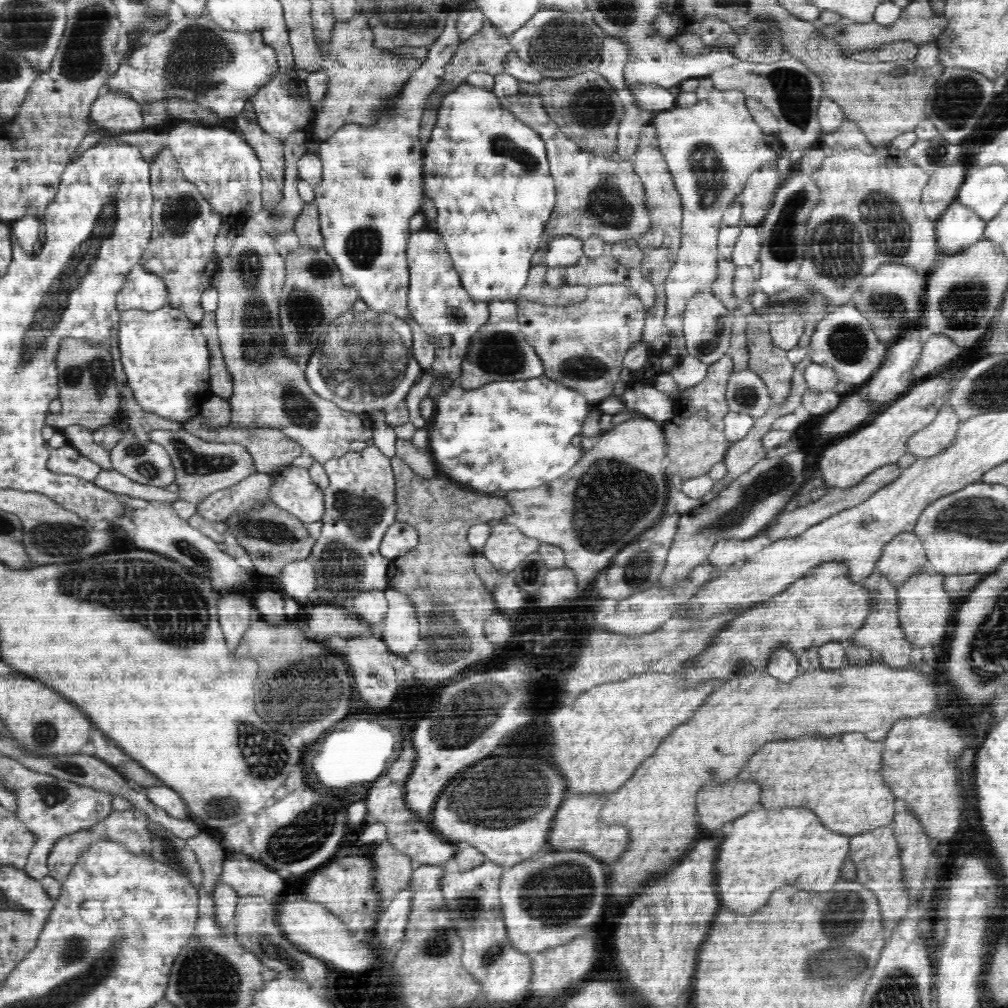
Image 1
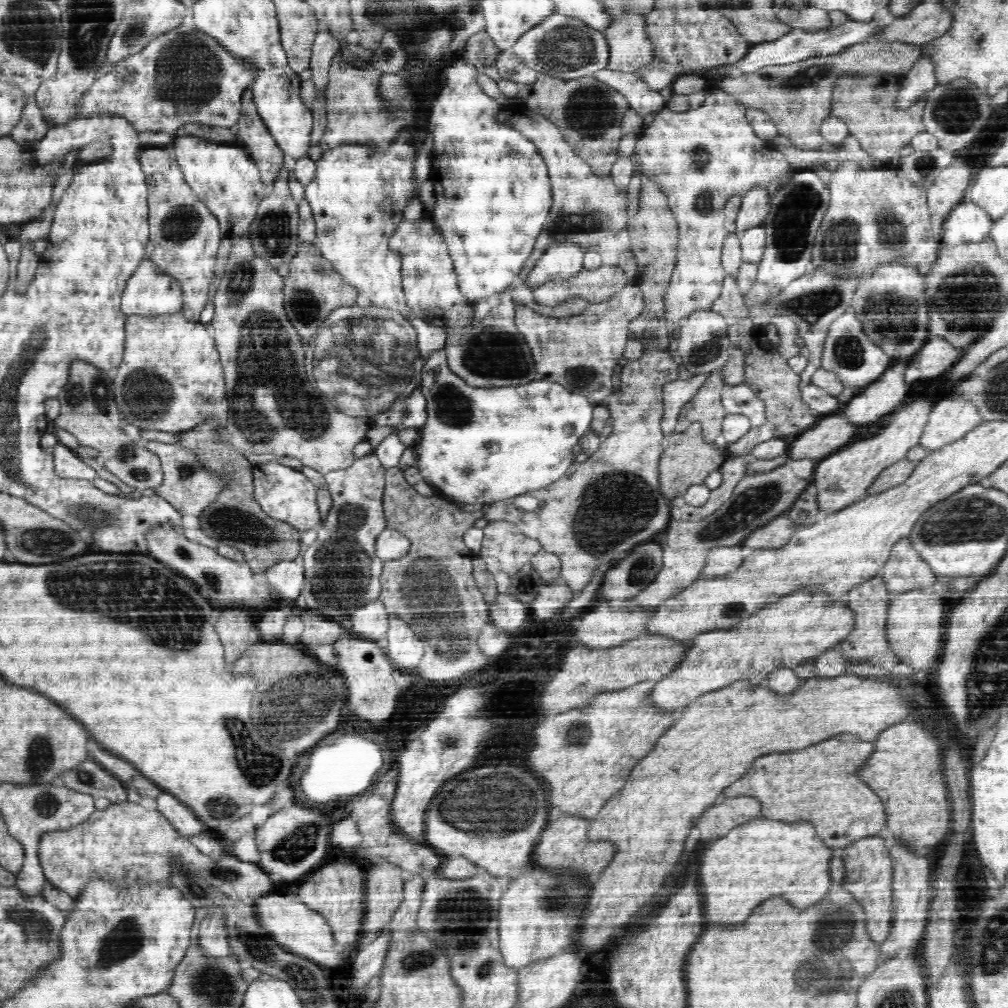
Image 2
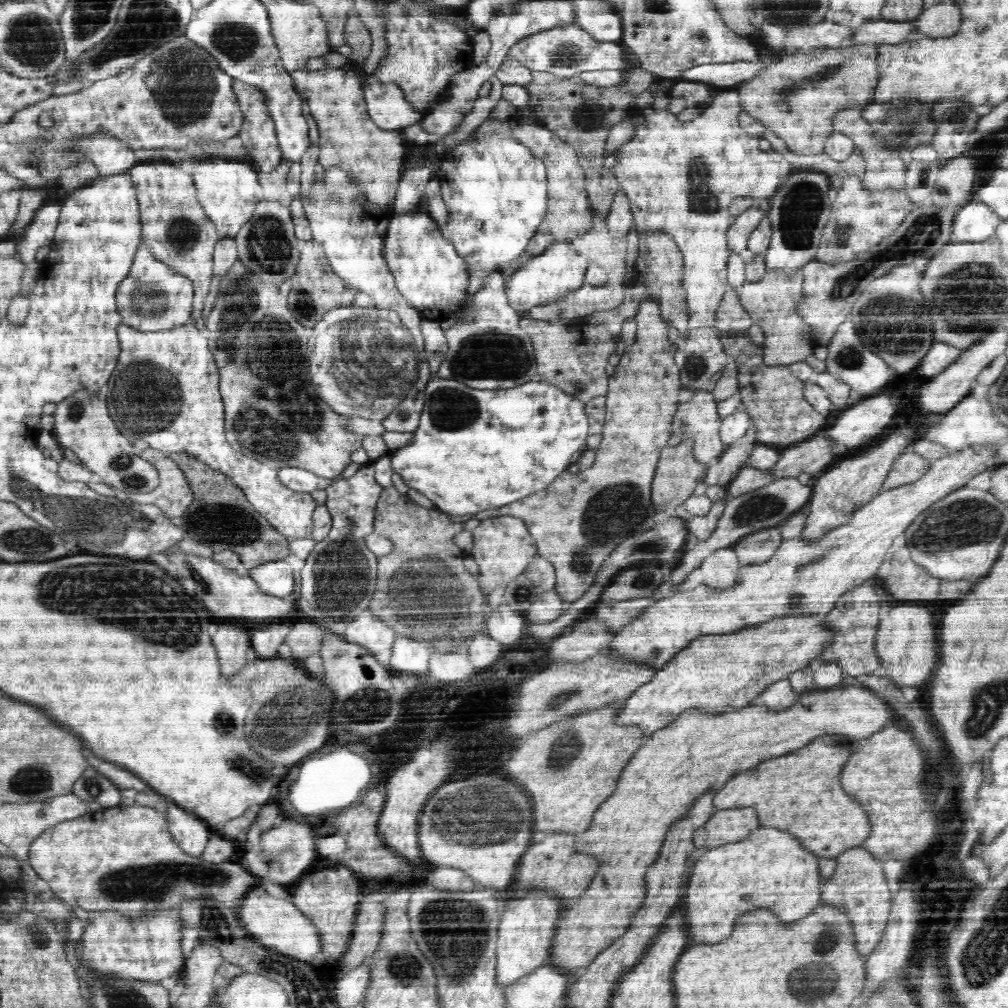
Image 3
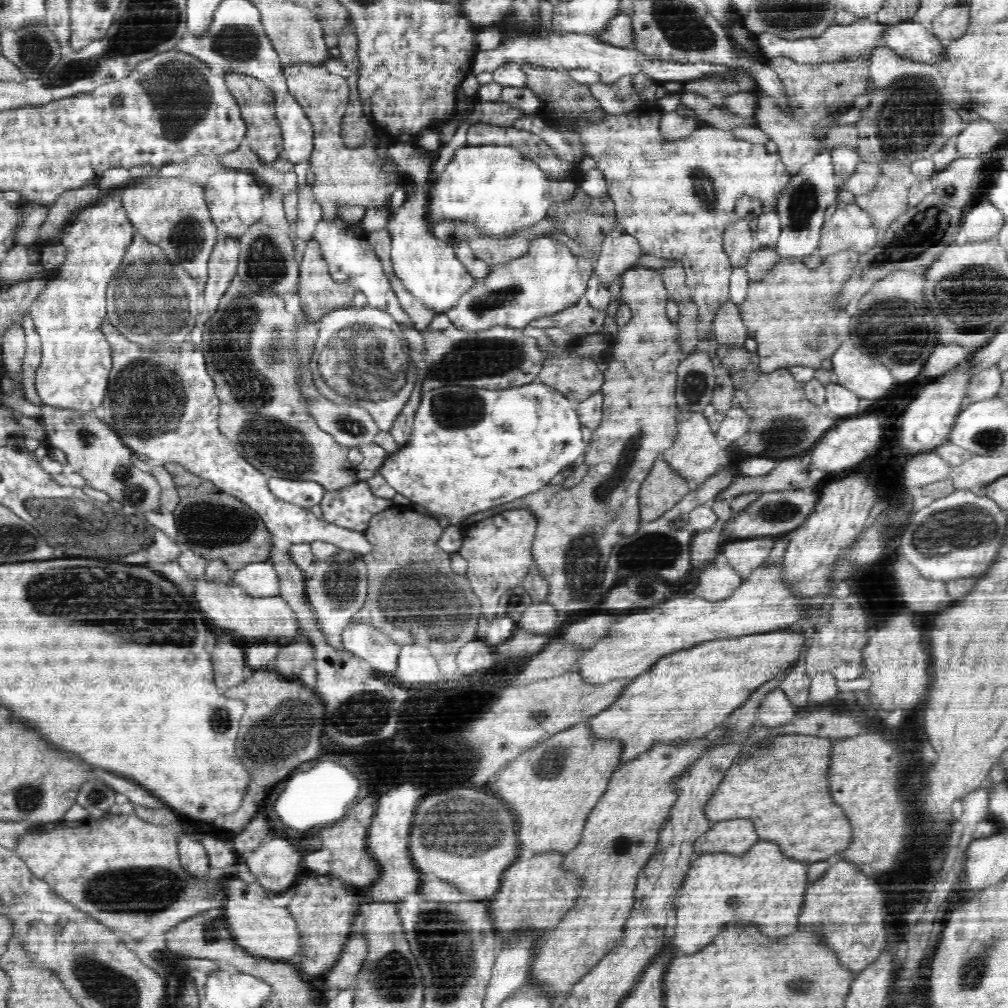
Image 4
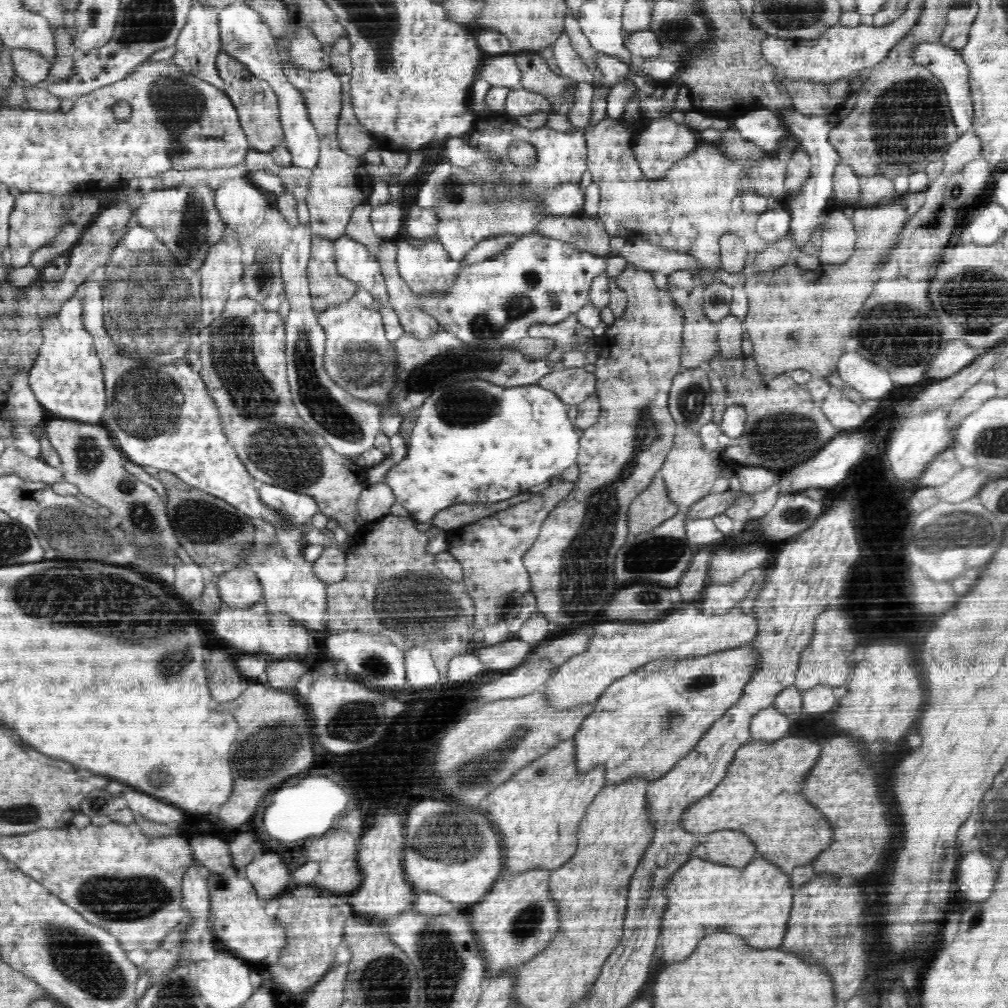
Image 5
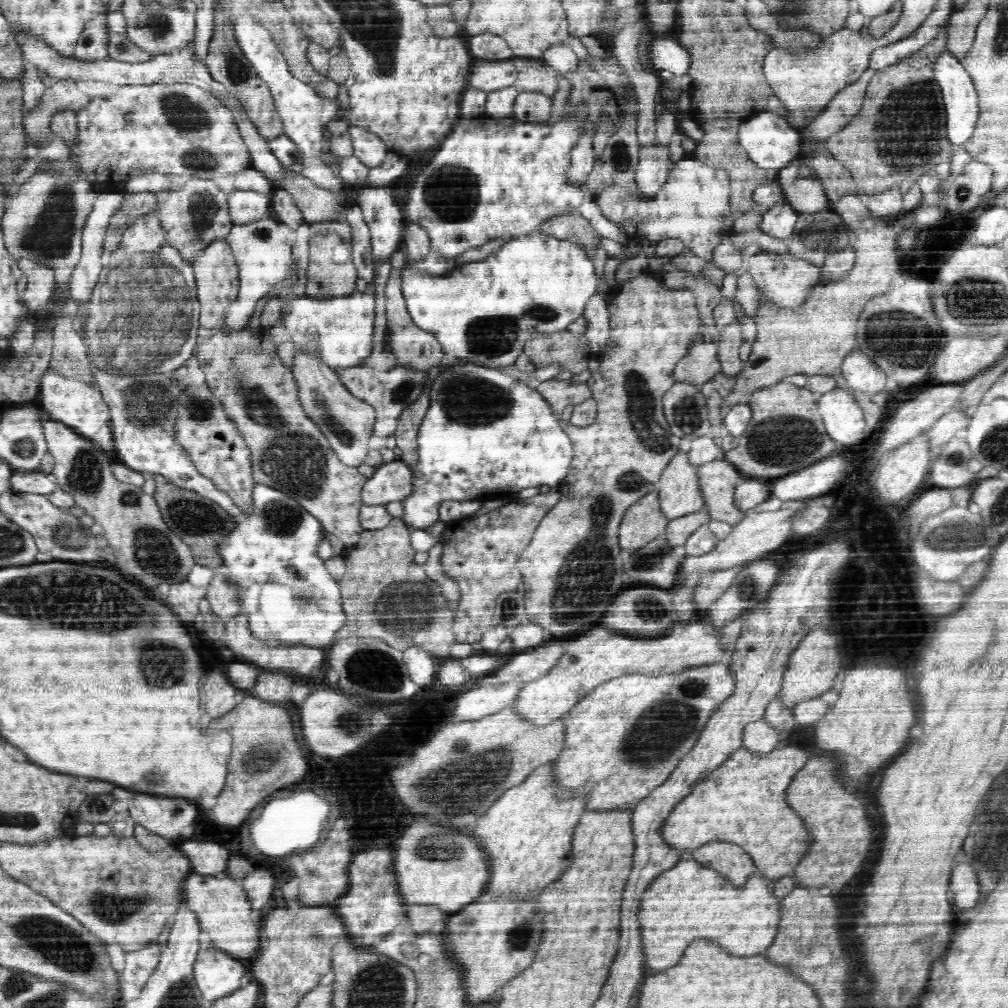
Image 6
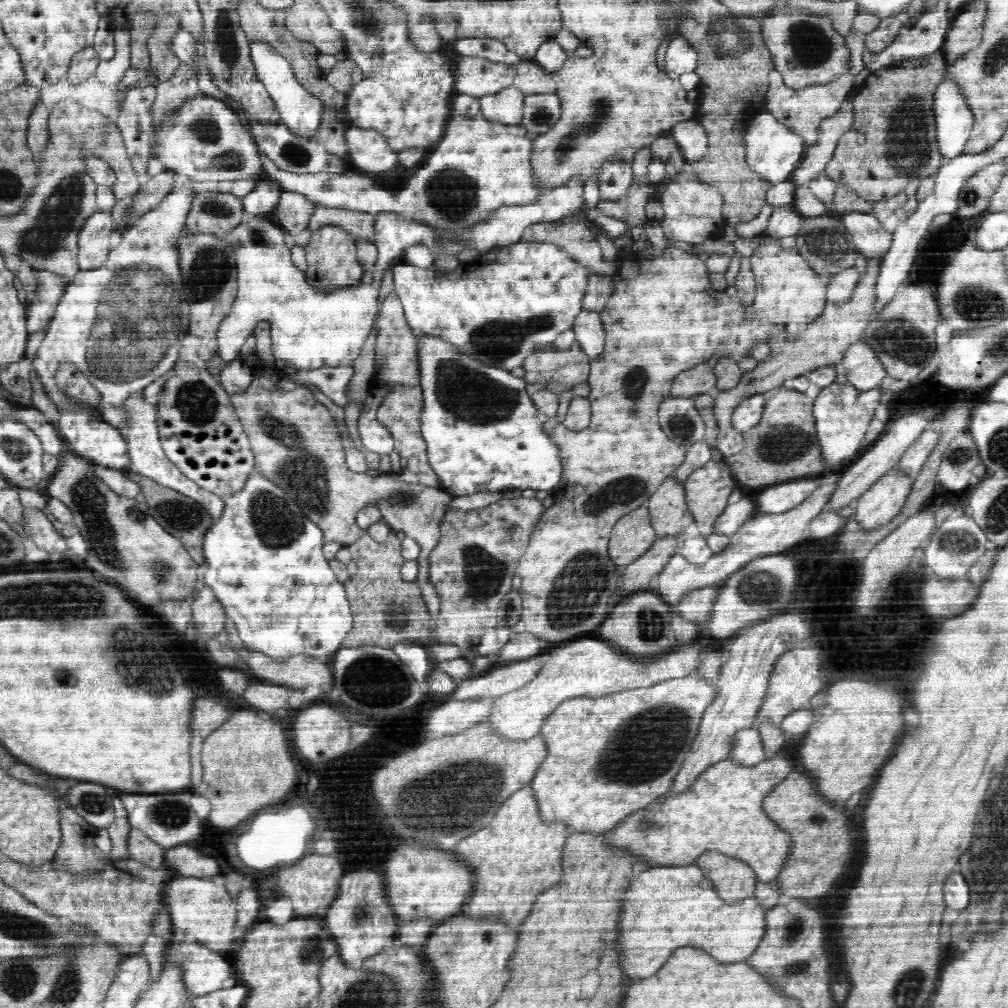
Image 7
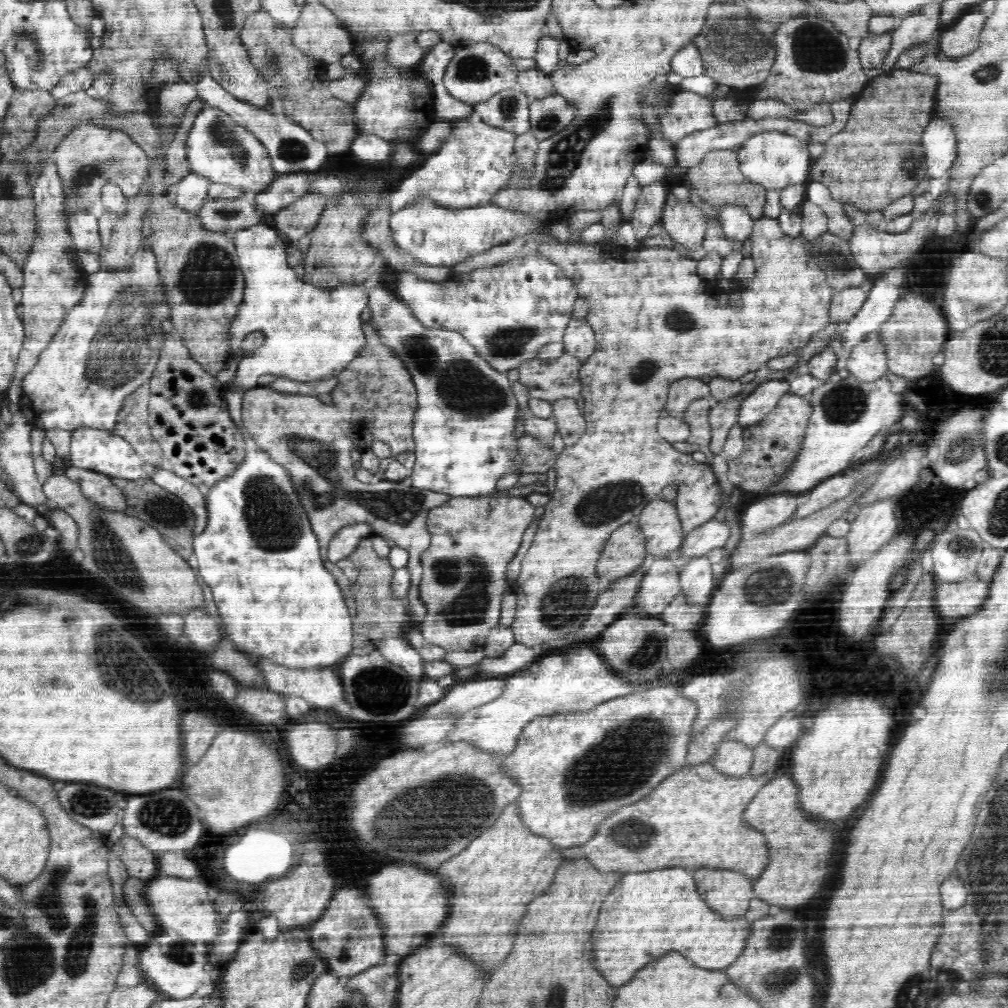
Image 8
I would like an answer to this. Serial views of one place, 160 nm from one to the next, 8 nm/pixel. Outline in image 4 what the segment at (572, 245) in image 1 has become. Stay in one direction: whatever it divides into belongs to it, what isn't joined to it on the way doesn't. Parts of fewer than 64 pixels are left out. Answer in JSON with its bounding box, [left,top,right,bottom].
[447,237,593,332]

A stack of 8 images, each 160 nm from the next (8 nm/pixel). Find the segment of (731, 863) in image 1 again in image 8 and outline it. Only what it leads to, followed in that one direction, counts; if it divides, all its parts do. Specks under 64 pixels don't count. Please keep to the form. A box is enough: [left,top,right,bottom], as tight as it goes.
[594,867,750,986]

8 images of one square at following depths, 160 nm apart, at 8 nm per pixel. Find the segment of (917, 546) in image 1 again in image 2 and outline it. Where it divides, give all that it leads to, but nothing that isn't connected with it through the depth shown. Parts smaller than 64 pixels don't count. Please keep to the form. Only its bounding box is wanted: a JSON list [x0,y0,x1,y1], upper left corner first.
[880,536,937,594]

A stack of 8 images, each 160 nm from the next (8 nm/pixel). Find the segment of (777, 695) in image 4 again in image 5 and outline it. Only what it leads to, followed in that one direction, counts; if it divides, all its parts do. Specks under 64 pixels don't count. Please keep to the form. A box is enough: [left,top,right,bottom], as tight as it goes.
[751,703,792,740]

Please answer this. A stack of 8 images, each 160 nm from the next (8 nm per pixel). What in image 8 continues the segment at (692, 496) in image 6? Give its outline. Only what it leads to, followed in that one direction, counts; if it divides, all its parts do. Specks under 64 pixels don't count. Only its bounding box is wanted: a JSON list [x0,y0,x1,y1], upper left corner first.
[634,498,684,558]

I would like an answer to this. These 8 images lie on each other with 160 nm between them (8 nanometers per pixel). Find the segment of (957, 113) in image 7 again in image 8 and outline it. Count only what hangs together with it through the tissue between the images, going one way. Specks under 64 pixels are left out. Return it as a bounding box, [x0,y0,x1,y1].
[922,118,957,180]

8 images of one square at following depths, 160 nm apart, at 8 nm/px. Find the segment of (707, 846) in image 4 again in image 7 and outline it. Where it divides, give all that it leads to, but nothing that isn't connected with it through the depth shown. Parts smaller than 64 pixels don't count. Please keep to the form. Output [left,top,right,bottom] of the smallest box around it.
[694,850,757,902]

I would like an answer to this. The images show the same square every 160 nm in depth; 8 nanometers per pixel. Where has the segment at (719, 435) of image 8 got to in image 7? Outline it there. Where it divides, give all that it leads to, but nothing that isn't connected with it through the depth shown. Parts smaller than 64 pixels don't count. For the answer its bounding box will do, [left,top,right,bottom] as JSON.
[713,258,882,432]

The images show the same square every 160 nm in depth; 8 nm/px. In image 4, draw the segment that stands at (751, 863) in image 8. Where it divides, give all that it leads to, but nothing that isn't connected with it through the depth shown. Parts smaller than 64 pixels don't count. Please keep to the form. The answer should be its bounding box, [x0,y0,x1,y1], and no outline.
[706,736,854,864]

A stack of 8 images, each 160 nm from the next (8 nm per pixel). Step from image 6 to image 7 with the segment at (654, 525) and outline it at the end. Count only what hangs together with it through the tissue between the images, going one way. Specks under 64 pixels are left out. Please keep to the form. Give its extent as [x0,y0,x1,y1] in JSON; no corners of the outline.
[608,505,656,567]

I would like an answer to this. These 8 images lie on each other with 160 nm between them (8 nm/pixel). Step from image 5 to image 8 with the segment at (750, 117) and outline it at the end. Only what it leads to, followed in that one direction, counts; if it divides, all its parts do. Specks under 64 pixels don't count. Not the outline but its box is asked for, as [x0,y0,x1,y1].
[737,131,811,190]

